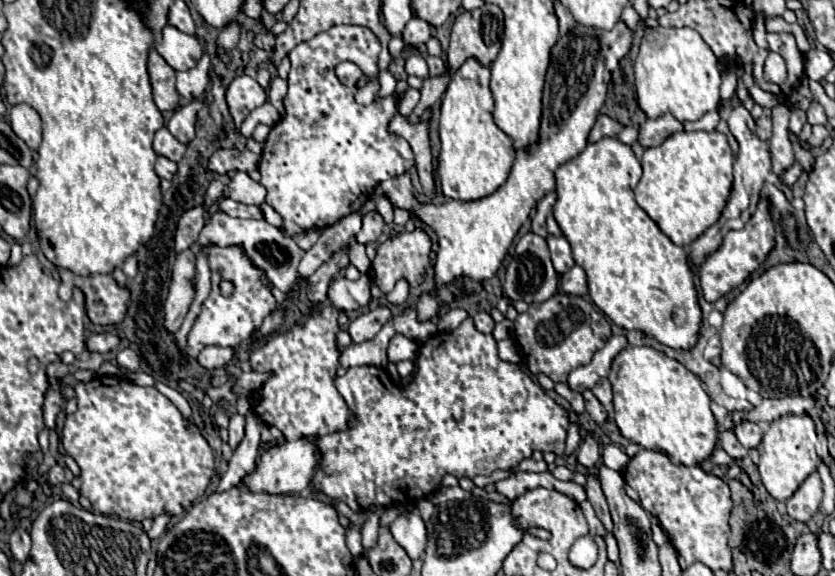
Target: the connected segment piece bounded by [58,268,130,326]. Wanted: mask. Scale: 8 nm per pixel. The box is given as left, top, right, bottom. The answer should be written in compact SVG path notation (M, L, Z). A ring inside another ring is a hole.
M58 268L62 282L78 284L86 294L88 318L94 324L110 326L120 324L126 318L126 308L130 306L130 288L120 286L112 274L90 274L78 276L66 268Z

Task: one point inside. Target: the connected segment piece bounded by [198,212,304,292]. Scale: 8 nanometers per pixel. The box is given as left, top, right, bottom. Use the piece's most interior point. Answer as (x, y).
(269, 249)

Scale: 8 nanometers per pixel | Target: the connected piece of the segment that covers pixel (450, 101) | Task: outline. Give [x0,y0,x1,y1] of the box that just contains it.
[438,60,514,202]

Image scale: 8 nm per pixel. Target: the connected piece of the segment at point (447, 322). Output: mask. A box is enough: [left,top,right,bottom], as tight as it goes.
[436,308,468,330]

